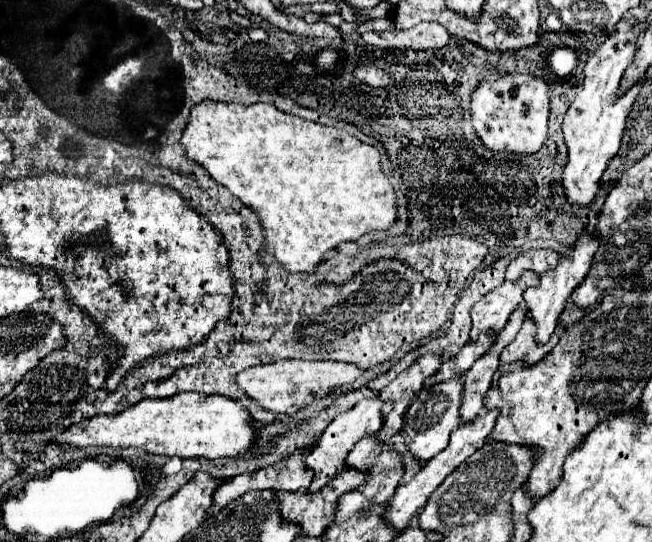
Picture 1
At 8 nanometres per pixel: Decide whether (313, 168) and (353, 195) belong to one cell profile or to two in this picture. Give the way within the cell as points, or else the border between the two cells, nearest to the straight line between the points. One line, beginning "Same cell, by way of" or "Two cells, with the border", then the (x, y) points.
Same cell, by way of (338, 180)

